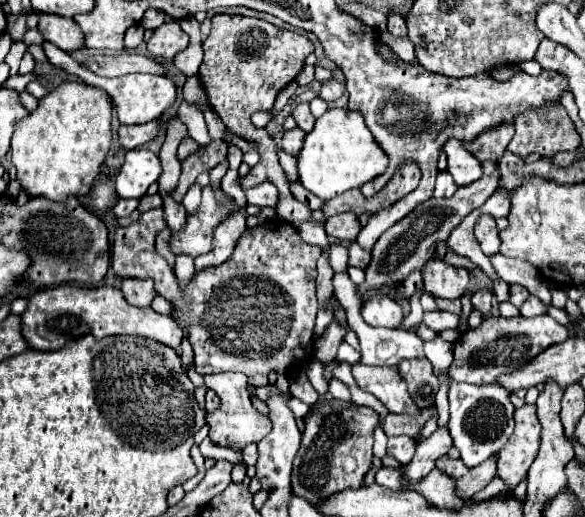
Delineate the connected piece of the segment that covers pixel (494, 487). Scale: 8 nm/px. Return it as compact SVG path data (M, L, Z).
M495 477L487 487L485 487L483 490L475 493L472 497L473 501L482 501L489 499L490 497L495 497L499 491L503 491L505 489L505 483L499 479L499 477Z

